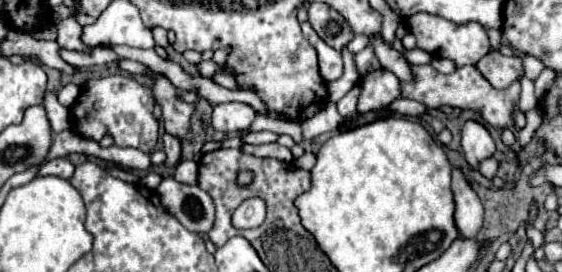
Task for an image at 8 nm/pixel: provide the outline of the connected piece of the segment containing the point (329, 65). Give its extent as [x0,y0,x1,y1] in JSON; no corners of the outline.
[301,22,343,82]

